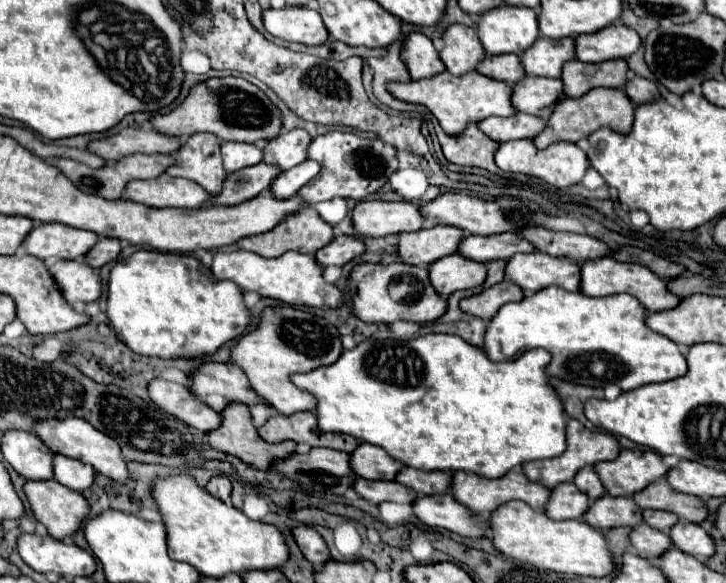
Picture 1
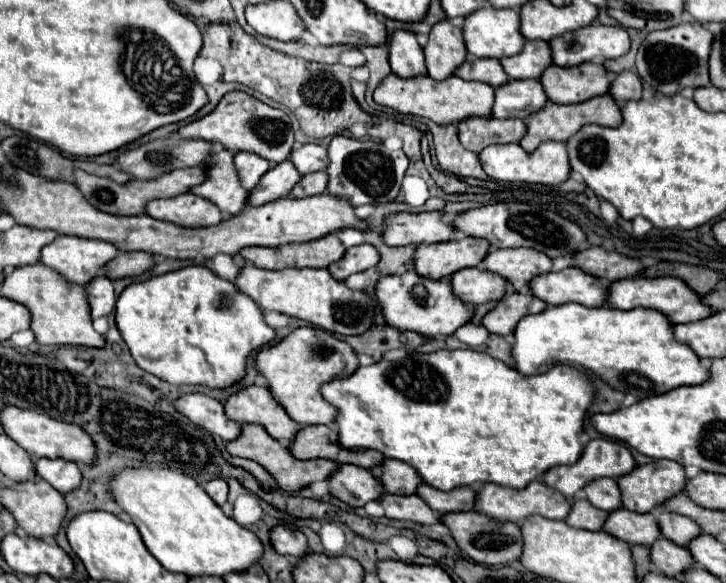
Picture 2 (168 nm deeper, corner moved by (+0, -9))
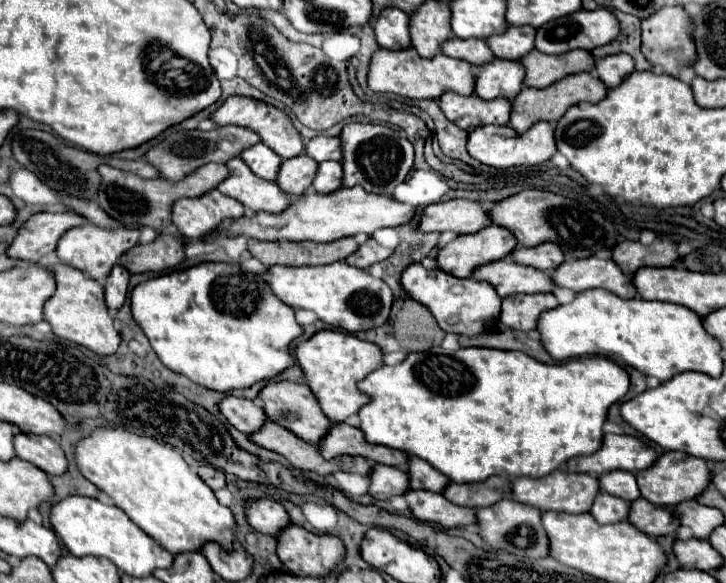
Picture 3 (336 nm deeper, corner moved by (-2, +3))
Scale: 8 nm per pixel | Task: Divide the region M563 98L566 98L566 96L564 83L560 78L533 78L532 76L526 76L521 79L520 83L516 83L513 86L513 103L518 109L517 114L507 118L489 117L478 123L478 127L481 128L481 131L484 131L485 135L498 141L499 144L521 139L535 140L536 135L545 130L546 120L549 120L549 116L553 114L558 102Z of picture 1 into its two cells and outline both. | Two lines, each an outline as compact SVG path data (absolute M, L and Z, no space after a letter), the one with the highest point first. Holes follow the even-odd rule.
M526 76L513 86L513 103L518 112L549 120L558 102L566 98L560 78Z
M522 112L507 118L492 116L478 123L481 131L499 144L521 139L535 140L545 126L546 120Z

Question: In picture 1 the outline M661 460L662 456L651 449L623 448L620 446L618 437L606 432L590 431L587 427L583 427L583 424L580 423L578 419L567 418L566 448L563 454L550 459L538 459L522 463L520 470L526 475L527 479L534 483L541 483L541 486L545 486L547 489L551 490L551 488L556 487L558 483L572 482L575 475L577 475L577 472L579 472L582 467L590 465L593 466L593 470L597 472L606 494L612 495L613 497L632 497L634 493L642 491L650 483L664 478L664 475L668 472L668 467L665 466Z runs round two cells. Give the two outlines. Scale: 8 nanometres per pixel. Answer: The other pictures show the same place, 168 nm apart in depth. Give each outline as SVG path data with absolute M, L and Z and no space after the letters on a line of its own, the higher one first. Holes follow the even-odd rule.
M567 418L566 422L566 448L563 454L550 459L538 459L522 463L520 470L527 479L534 483L541 483L547 489L556 487L558 483L572 482L577 472L586 465L594 465L598 461L611 461L617 458L620 452L618 437L606 432L590 431L578 419Z
M621 447L617 458L598 461L593 470L613 497L632 497L650 483L664 478L668 467L662 463L662 456L651 449L630 449Z

